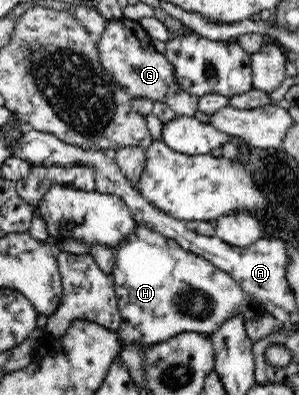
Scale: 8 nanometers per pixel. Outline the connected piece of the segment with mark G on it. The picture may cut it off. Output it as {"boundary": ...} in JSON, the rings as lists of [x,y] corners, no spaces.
{"boundary":[[[123,17],[107,21],[104,33],[97,38],[97,45],[102,65],[112,73],[114,81],[125,88],[131,98],[134,96],[144,98],[146,96],[153,101],[160,100],[179,115],[193,116],[194,112],[198,110],[198,97],[184,93],[176,85],[172,64],[164,57],[164,53],[154,49],[150,37],[140,23],[134,19]]]}

